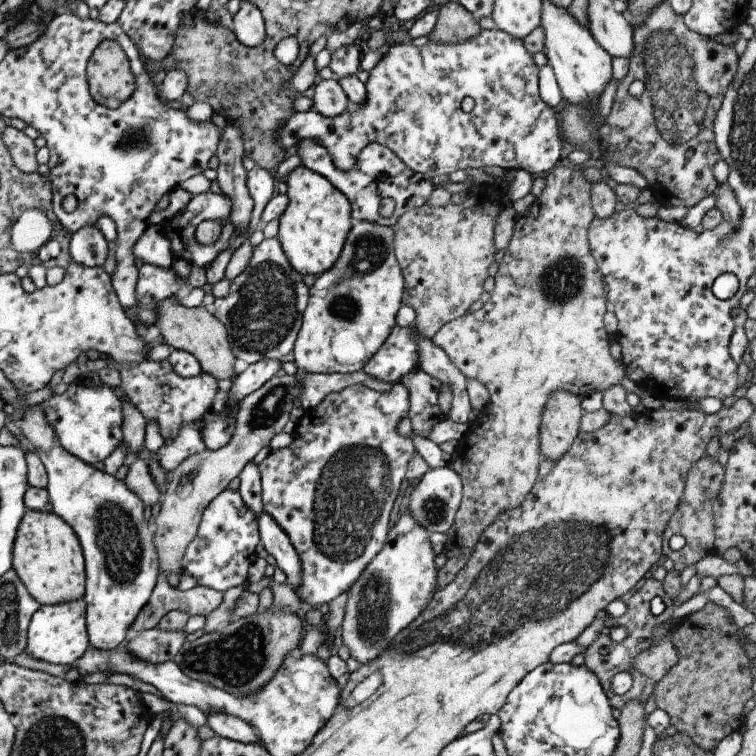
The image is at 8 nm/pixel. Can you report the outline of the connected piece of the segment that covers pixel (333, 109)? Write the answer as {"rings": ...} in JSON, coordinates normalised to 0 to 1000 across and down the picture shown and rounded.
{"rings":[[[443,103],[425,106],[411,116],[411,144],[422,152],[442,156],[462,143],[460,131]]]}

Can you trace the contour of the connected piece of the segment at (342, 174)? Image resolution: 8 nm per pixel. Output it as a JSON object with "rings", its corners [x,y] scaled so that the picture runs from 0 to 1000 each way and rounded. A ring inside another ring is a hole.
{"rings":[[[413,185],[397,187],[386,201],[398,208],[402,222],[427,233],[459,262],[463,271],[463,286],[468,294],[483,291],[488,295],[520,300],[520,296],[538,278],[561,271],[575,249],[575,241],[537,222],[536,217],[517,198],[512,197],[512,193],[500,189],[487,189],[472,204],[470,216],[466,222],[462,222],[462,226],[451,226],[444,222],[435,201],[425,190]],[[509,262],[515,262],[522,269],[517,286],[512,286],[512,288],[507,288],[501,283],[504,265],[509,265]]]}

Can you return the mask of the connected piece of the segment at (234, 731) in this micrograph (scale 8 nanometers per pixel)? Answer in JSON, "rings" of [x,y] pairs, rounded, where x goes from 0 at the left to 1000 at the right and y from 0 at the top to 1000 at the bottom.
{"rings":[[[290,942],[271,947],[274,960],[286,974],[316,983],[345,984],[333,962],[317,951]]]}

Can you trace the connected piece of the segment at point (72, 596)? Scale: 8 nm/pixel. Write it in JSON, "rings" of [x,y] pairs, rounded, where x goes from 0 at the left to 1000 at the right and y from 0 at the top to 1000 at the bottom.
{"rings":[[[36,675],[21,700],[16,754],[52,800],[78,800],[106,794],[112,782],[111,742],[94,698],[73,680]]]}

